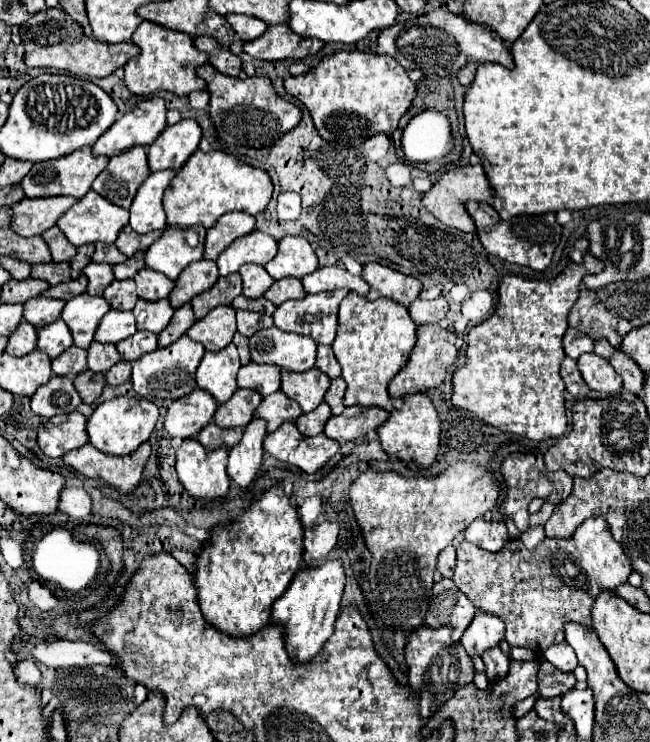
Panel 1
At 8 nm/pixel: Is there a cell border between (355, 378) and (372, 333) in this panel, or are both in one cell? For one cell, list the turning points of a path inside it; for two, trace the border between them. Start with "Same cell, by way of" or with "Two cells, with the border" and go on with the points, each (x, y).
Same cell, by way of (370, 372), (366, 352)

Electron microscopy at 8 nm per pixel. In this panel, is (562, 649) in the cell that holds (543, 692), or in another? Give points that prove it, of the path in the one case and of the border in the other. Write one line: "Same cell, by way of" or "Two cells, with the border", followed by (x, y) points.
Two cells, with the border (546, 660), (549, 663), (552, 663), (553, 667), (556, 667), (558, 668), (558, 670), (561, 670), (561, 673), (573, 673)

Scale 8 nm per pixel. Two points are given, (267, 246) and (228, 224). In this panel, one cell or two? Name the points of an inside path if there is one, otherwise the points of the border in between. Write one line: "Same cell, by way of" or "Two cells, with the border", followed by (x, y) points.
Two cells, with the border (216, 261), (218, 256), (238, 238), (243, 238), (257, 229)

